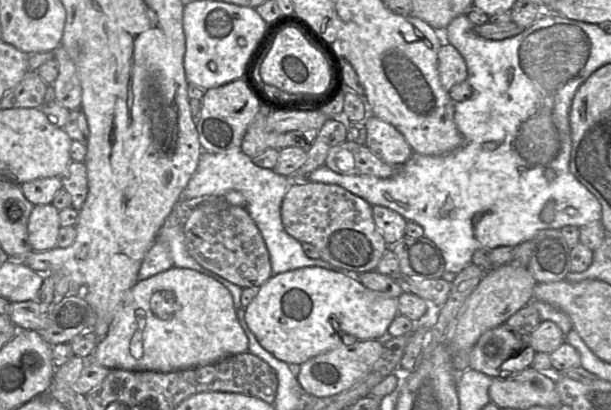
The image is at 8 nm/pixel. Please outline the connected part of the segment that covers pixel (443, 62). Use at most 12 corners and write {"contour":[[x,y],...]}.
{"contour":[[450,43],[438,51],[442,86],[468,78],[465,59]]}

